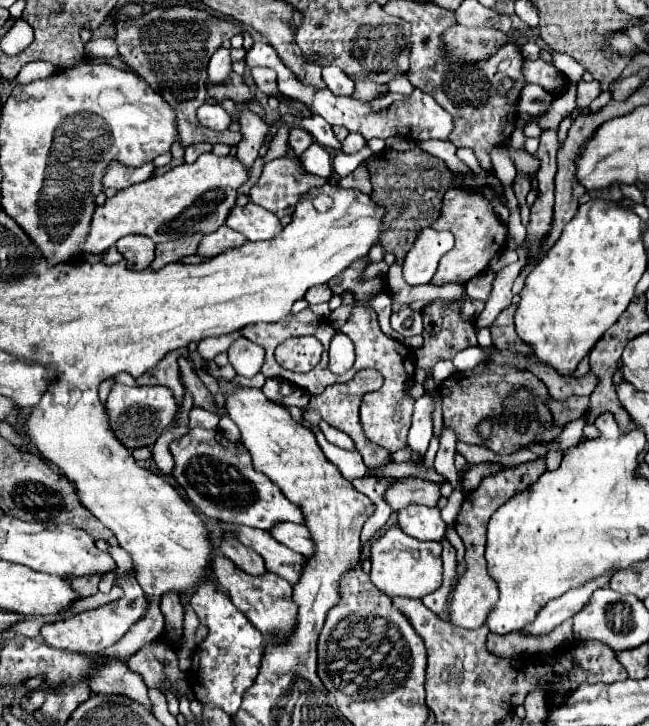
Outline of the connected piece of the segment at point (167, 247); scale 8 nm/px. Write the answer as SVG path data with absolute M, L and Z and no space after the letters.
M191 235L191 239L175 239L175 241L159 243L151 269L161 269L163 265L179 261L181 257L195 255L199 241L201 241L201 235Z

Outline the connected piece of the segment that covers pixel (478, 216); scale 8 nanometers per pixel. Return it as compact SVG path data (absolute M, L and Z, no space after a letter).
M449 189L443 199L441 217L431 225L433 229L449 229L455 235L455 247L441 259L439 269L433 277L433 285L459 283L465 285L469 279L489 267L489 261L507 247L507 225L499 221L491 203L481 195L471 195L461 189Z

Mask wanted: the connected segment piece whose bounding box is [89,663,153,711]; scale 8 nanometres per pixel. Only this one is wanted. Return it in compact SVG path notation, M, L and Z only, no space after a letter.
M103 663L101 667L91 667L91 691L101 693L101 695L121 695L127 699L137 701L145 709L153 709L149 695L147 695L147 685L135 671L131 671L123 663Z

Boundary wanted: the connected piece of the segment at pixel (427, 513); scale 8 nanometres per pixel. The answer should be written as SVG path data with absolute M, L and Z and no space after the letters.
M409 505L397 515L399 527L403 533L419 539L419 541L441 541L445 537L447 525L435 507Z

